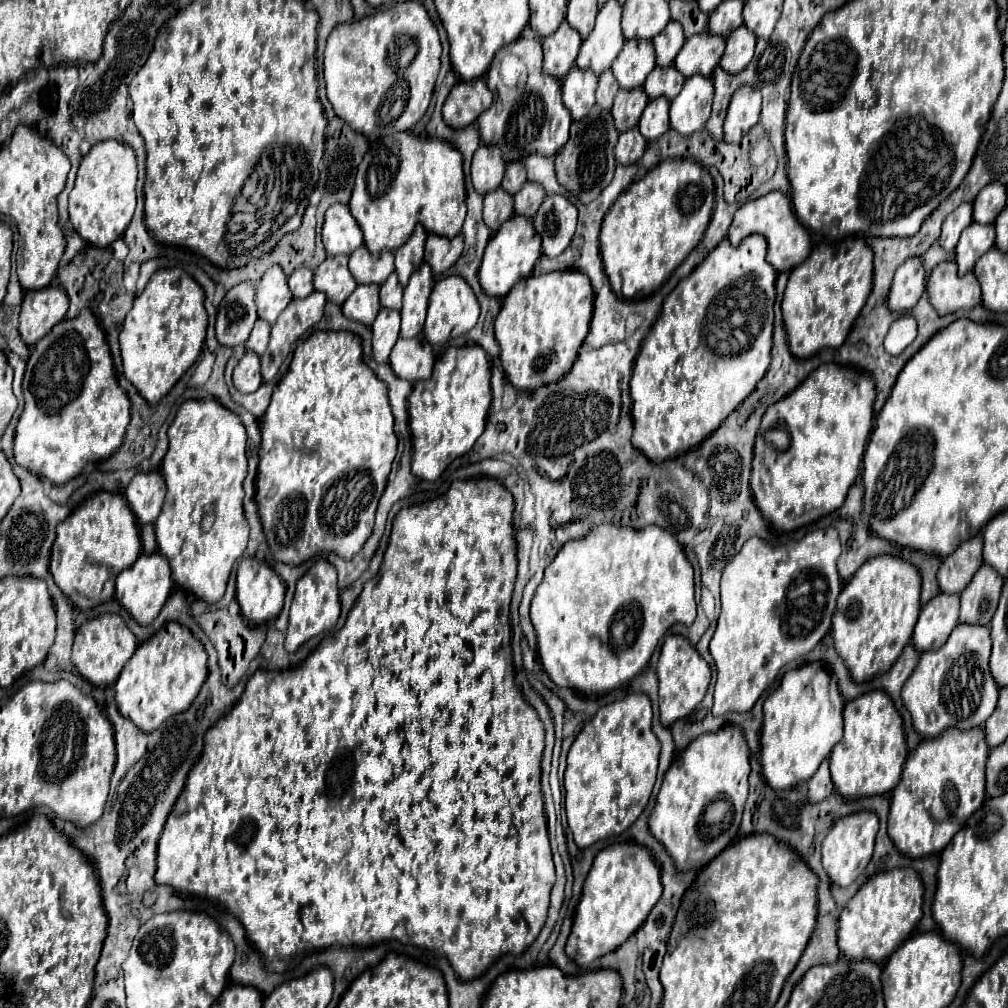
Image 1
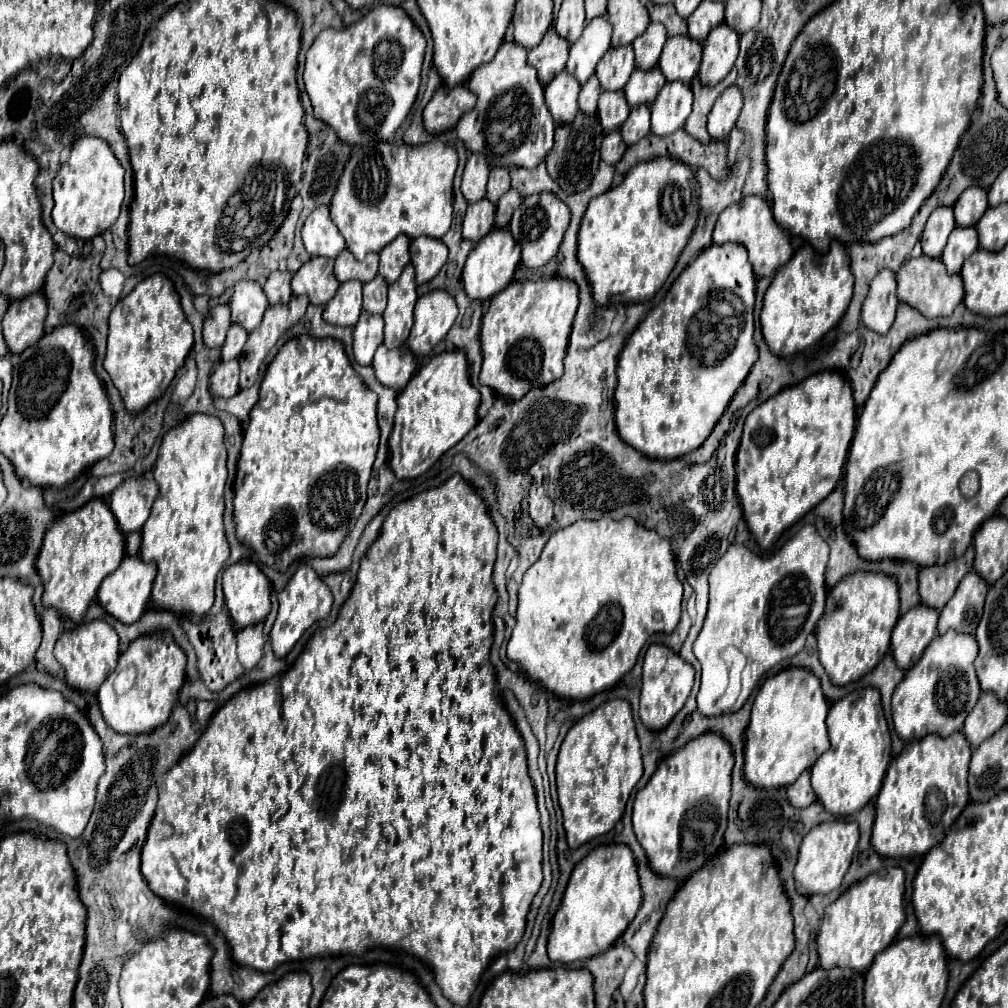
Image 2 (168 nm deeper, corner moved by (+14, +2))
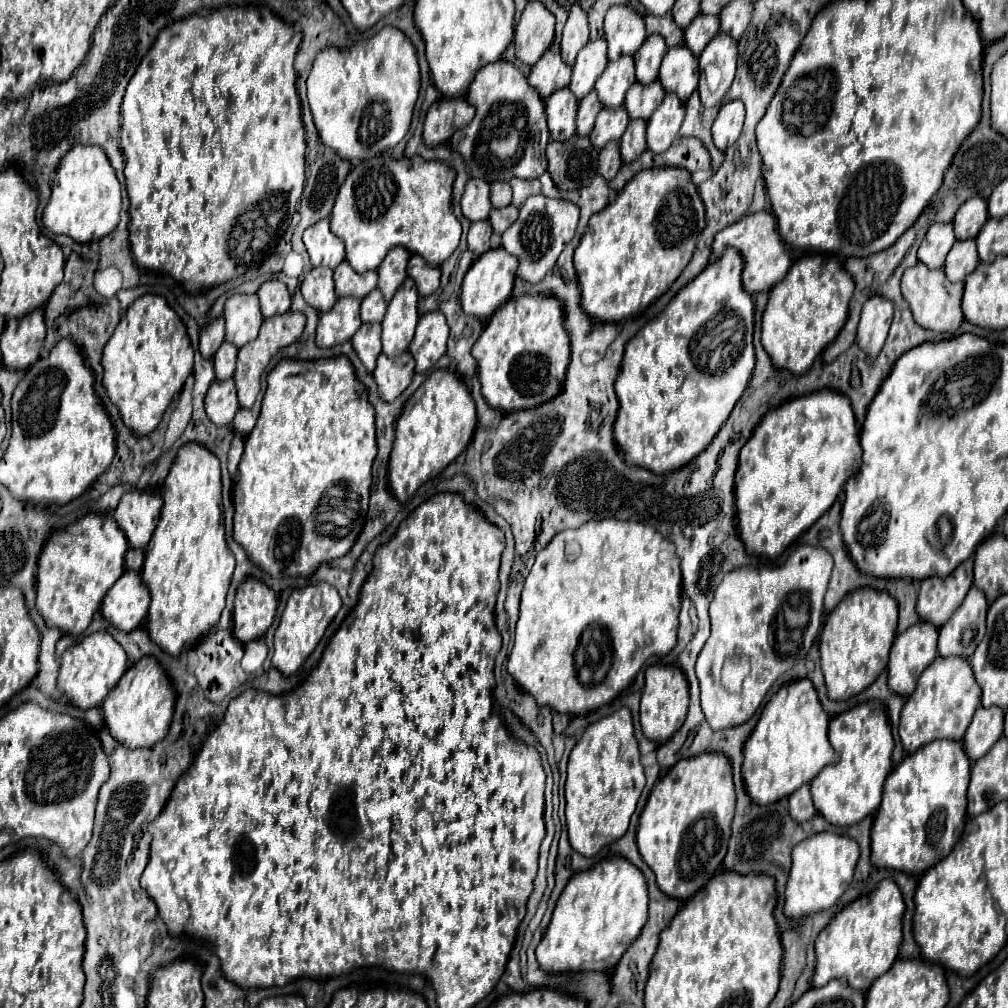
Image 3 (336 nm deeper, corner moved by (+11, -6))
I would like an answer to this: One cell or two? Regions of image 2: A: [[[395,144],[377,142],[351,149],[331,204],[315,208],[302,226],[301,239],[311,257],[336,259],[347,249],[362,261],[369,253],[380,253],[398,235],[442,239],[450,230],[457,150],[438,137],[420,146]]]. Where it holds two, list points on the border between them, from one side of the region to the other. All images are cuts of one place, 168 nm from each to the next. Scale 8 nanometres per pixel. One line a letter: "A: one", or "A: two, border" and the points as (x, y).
A: two, border (329, 205), (329, 216), (343, 237), (345, 248)

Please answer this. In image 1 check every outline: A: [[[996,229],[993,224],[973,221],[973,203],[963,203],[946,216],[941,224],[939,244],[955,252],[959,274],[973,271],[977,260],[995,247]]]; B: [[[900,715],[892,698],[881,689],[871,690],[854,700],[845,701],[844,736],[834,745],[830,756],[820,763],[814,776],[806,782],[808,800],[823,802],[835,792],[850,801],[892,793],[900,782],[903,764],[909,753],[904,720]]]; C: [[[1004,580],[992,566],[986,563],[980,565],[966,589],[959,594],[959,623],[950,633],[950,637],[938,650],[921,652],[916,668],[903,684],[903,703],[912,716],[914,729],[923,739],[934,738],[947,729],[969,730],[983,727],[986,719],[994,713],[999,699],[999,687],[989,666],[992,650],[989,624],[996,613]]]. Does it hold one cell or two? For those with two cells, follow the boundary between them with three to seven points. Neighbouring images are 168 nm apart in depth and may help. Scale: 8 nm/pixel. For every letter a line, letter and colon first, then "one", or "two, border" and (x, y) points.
A: two, border (972, 220), (959, 234), (954, 251)
B: two, border (829, 757), (828, 769), (836, 791)
C: two, border (959, 623), (986, 625), (988, 627)

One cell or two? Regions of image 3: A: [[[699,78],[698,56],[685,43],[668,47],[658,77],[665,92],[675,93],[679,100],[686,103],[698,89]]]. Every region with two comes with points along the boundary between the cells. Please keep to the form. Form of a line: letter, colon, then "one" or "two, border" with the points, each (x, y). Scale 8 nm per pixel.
A: one

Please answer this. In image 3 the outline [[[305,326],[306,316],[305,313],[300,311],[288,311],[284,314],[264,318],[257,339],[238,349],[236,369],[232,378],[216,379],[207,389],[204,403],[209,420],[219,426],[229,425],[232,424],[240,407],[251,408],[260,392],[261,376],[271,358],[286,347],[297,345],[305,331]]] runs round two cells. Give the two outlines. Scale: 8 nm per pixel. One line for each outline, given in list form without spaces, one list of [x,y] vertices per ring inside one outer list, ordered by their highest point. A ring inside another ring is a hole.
[[[288,311],[284,314],[264,318],[257,339],[238,349],[236,369],[232,377],[237,386],[239,407],[251,408],[254,405],[255,398],[260,392],[261,376],[271,358],[286,347],[297,345],[305,331],[305,326],[306,316],[305,313],[300,311]]]
[[[232,378],[215,380],[210,384],[205,396],[205,409],[211,422],[219,426],[232,424],[239,410],[238,393]]]

